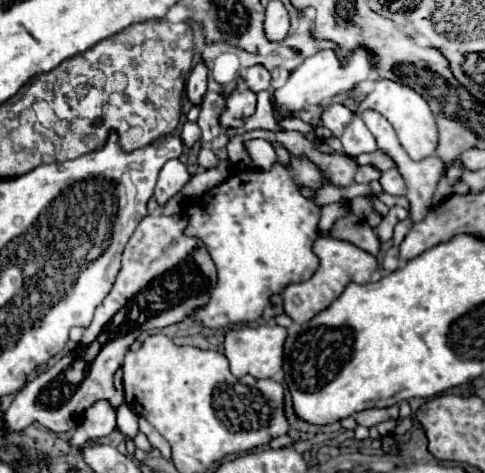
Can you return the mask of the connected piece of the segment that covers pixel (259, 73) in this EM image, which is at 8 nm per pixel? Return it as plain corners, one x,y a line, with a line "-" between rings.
252,66
252,68
242,70
242,78
244,78
246,86
256,94
270,88
270,72
262,66

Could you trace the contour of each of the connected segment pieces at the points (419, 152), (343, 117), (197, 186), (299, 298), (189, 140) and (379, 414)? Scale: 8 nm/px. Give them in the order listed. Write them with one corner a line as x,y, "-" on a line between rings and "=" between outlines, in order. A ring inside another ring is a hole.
378,80
376,90
360,102
356,114
362,114
366,108
374,108
392,124
392,128
396,130
396,134
400,138
400,144
404,146
404,150
408,152
408,156
412,160
422,160
436,152
438,132
436,132
434,114
432,114
430,106
426,104
426,100
420,94
416,94
412,88
398,84
398,82
390,82
390,80
=
334,104
334,106
330,106
324,114
322,114
322,122
324,122
324,126
328,128
328,130
332,130
332,134
336,134
336,136
340,136
342,134
342,130
348,126
348,122
352,120
352,112
346,108
346,106
342,106
342,104
=
220,162
218,168
208,172
198,172
190,178
190,182
182,188
182,194
186,198
196,198
206,192
206,188
214,188
214,184
222,184
230,174
230,162
=
332,236
318,238
314,242
312,250
320,260
320,266
314,272
314,276
310,280
304,280
304,282
298,282
298,284
288,284
282,290
284,314
290,316
298,324
308,322
312,316
316,316
320,310
324,310
328,304
332,304
342,294
346,284
350,284
350,282
368,284
372,280
372,274
378,270
378,262
376,262
376,258
372,254
364,252
362,248
358,248
358,246
350,244
350,242
336,240
=
186,122
186,124
184,124
184,130
182,130
182,142
184,142
188,148
192,148
198,138
200,138
200,128
198,128
198,124
=
390,406
390,408
372,408
372,410
364,410
356,416
356,422
362,426
378,426
380,422
386,420
398,420
400,418
400,408
398,406

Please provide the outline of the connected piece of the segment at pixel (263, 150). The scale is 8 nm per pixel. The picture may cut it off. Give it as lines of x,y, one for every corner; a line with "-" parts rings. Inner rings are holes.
252,140
252,142
248,142
248,144
246,144
246,150
248,150
252,162
254,162
258,168
262,168
262,170
272,168
272,166
276,164
276,160
278,160
272,144
268,144
268,142
264,142
264,140

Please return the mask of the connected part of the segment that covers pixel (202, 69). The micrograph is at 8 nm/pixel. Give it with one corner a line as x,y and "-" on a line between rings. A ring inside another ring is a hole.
196,64
186,82
186,94
194,106
202,106
206,94
206,80
208,80
208,68
204,64

